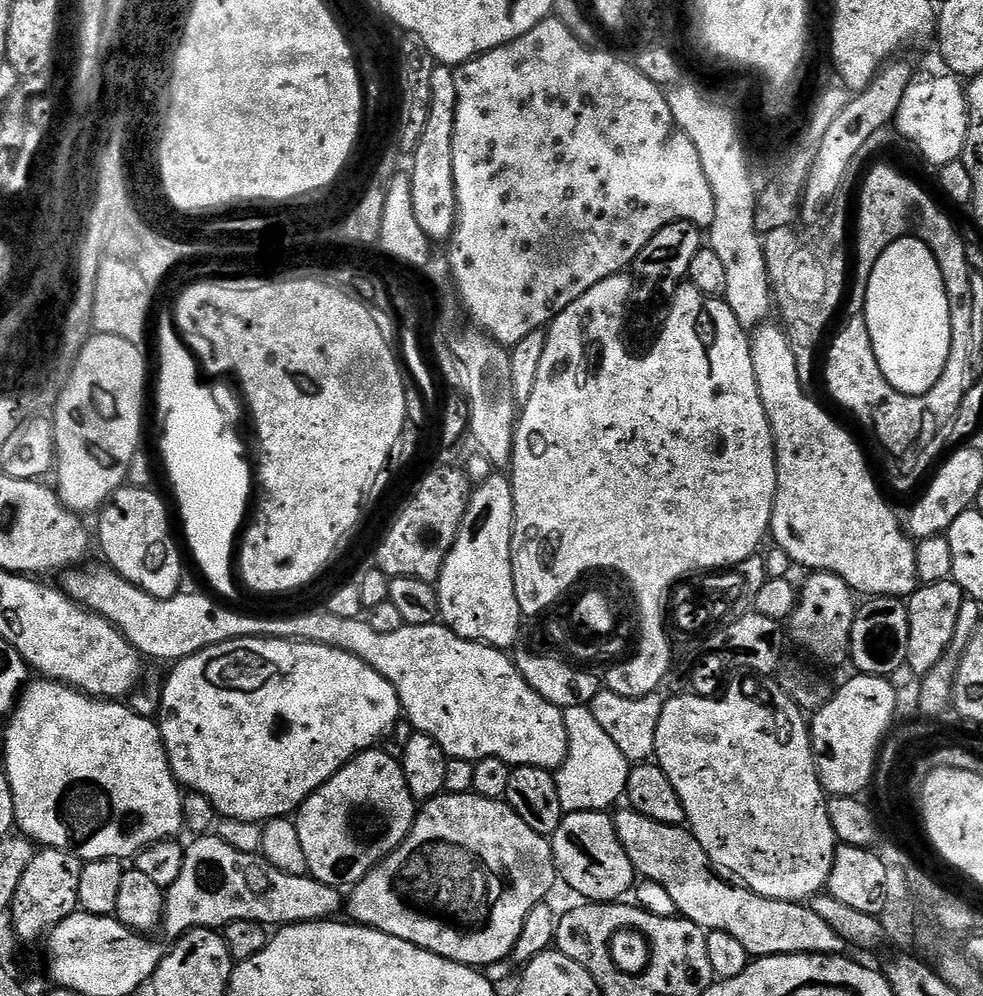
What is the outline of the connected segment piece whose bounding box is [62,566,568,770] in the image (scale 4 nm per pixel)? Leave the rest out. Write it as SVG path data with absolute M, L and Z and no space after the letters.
M80 566L75 570L65 571L62 576L62 591L75 604L82 604L94 614L106 617L134 645L141 657L148 659L149 656L152 660L168 660L167 662L185 660L210 646L241 640L244 636L264 636L268 640L307 640L310 644L346 650L362 658L366 666L378 670L378 674L382 674L382 678L386 678L386 682L394 686L408 723L419 735L434 738L434 742L438 742L438 746L442 746L442 750L451 759L475 762L486 758L502 758L513 766L533 764L536 768L549 770L560 768L562 762L566 762L568 735L563 711L546 702L542 694L529 686L507 651L480 644L476 640L463 640L444 627L443 623L426 626L405 624L402 630L394 630L394 634L378 634L378 630L374 630L374 626L370 626L367 619L338 618L327 610L300 612L297 616L280 616L277 620L267 620L264 616L243 616L242 613L219 604L224 603L219 599L211 600L200 592L181 590L170 598L154 598L107 566L92 568L89 572L86 569L87 567Z

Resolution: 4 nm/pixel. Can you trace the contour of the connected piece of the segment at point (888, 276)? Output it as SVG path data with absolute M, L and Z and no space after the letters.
M903 236L881 254L878 262L874 262L874 270L868 279L862 315L874 346L874 358L878 358L878 366L892 391L900 392L903 396L935 393L936 383L945 379L948 359L952 357L950 302L947 301L946 286L943 285L942 270L936 255L926 242L916 236Z

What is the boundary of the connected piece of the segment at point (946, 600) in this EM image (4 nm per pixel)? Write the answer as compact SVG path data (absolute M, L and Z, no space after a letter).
M953 579L933 584L920 584L911 596L907 597L906 605L909 616L909 644L906 646L908 665L912 673L922 678L952 647L954 630L958 630L958 610L962 610L964 593Z

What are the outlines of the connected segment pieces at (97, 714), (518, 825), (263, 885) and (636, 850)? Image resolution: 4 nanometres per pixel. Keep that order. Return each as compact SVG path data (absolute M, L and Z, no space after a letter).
M47 678L37 679L29 683L21 691L18 703L11 713L12 721L4 732L4 760L2 766L8 775L10 790L14 798L14 814L16 815L15 827L21 828L23 835L37 845L45 848L57 848L73 852L81 861L90 860L118 860L127 861L135 858L143 848L148 848L159 840L171 840L179 837L185 831L184 819L182 818L182 802L185 793L181 785L176 783L176 775L168 761L168 751L164 749L164 740L160 737L160 725L155 719L138 715L133 708L124 702L113 702L103 698L90 696L68 687L66 684L57 684L55 680Z
M475 792L466 794L441 794L433 800L423 801L419 805L416 820L412 824L410 834L400 845L396 847L389 856L384 857L371 872L366 874L347 893L346 912L357 924L363 924L365 928L382 930L382 934L390 934L394 938L402 938L402 942L410 942L422 950L430 950L447 960L453 960L459 964L470 964L473 968L480 970L483 964L496 964L499 960L508 960L511 957L514 946L522 934L522 926L534 910L534 906L545 903L549 899L548 891L558 884L558 873L556 870L556 857L552 854L552 845L549 837L538 834L514 814L514 810L504 800L491 800L485 796L477 796Z
M209 834L207 836L197 836L185 847L184 850L184 865L182 866L182 874L178 874L178 882L174 882L166 889L166 895L164 897L164 919L162 921L162 932L166 935L172 936L171 938L179 938L186 932L192 931L193 928L215 928L217 930L223 929L224 925L230 922L238 922L239 920L257 920L258 923L265 926L287 926L290 924L310 924L313 920L326 920L337 915L336 911L341 911L342 908L342 892L339 888L331 888L326 886L322 882L313 880L311 876L305 875L302 877L290 877L282 870L270 866L259 855L251 852L239 852L234 850L234 846L230 846L226 841L221 840L219 836L215 834Z
M623 811L615 813L614 819L616 833L630 862L643 879L658 882L670 890L676 911L685 920L708 932L725 932L738 938L752 958L794 954L835 956L845 951L843 938L834 934L807 903L767 900L731 875L721 875L687 827L659 824L637 812Z

